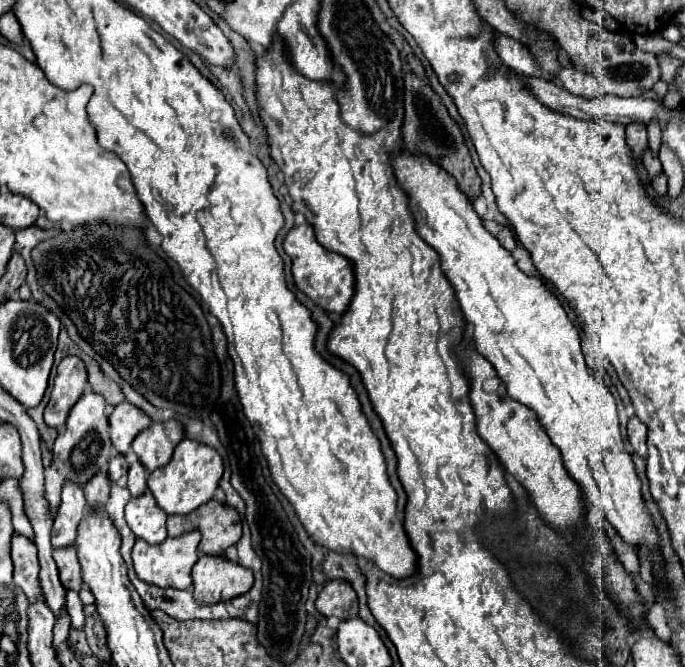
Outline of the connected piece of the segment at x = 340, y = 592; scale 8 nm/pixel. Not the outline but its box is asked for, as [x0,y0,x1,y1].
[315,580,359,620]

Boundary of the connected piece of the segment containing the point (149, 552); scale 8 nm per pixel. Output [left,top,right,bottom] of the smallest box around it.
[133,532,201,590]

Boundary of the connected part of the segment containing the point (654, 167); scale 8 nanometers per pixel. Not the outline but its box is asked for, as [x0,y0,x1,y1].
[641,148,661,176]

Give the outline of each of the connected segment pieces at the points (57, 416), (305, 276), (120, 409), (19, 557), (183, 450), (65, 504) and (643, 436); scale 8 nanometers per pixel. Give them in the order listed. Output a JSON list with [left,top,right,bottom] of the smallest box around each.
[[45,356,87,428],[283,224,353,314],[109,402,151,454],[11,532,43,604],[147,440,223,514],[51,484,85,548],[627,418,647,456]]

